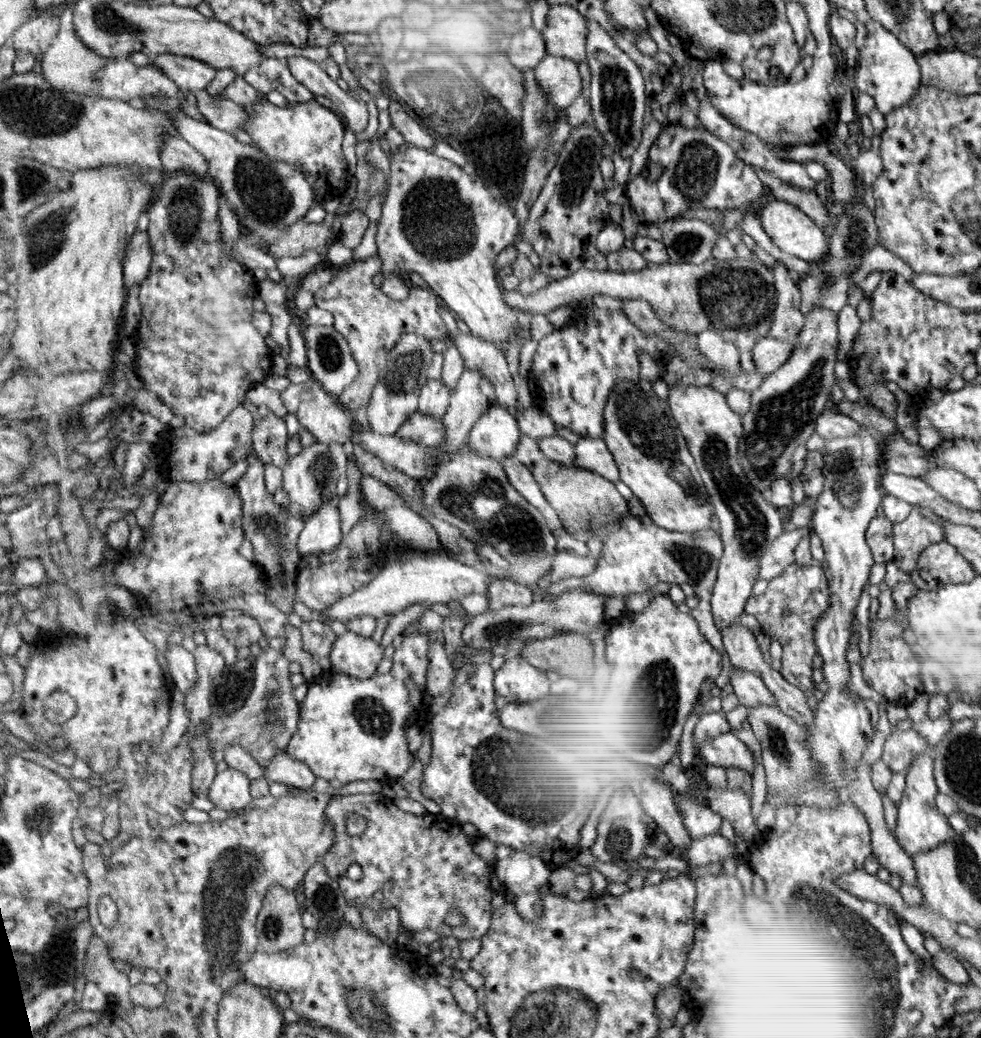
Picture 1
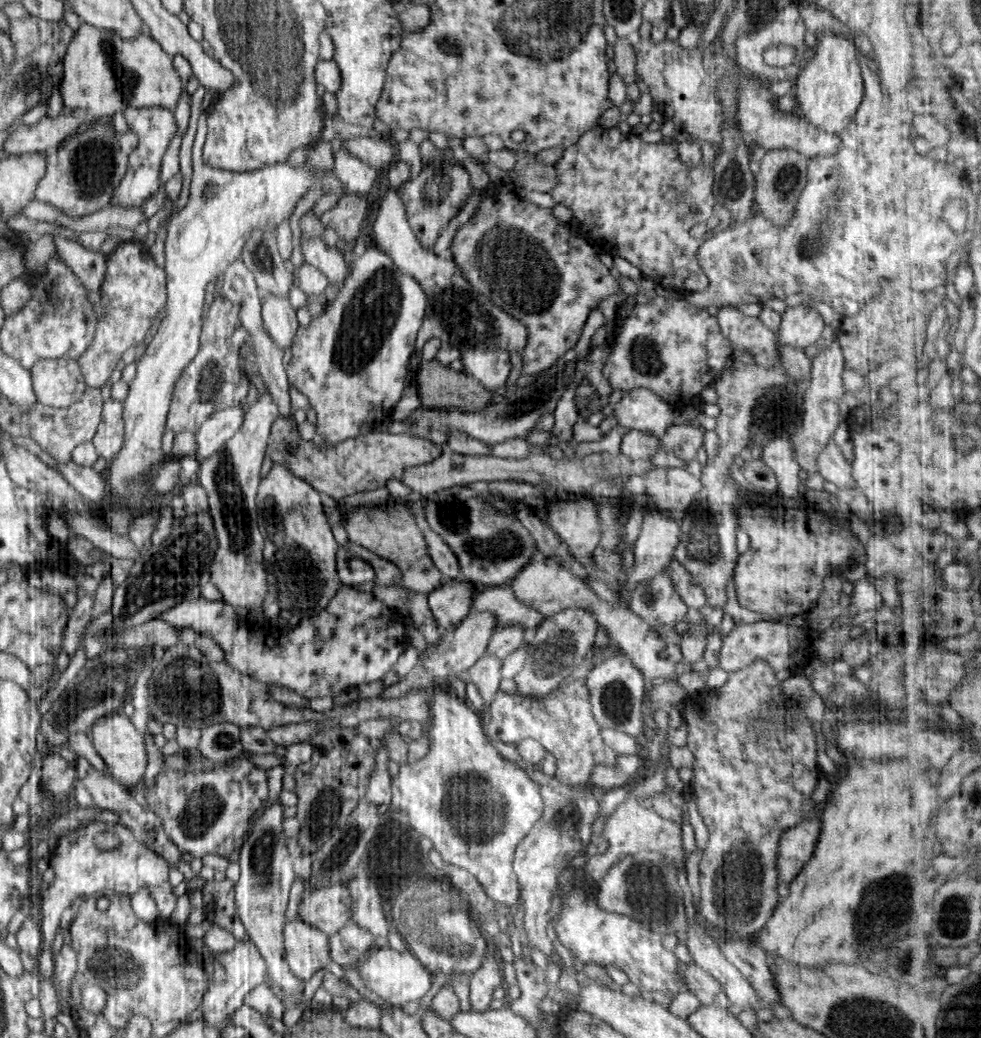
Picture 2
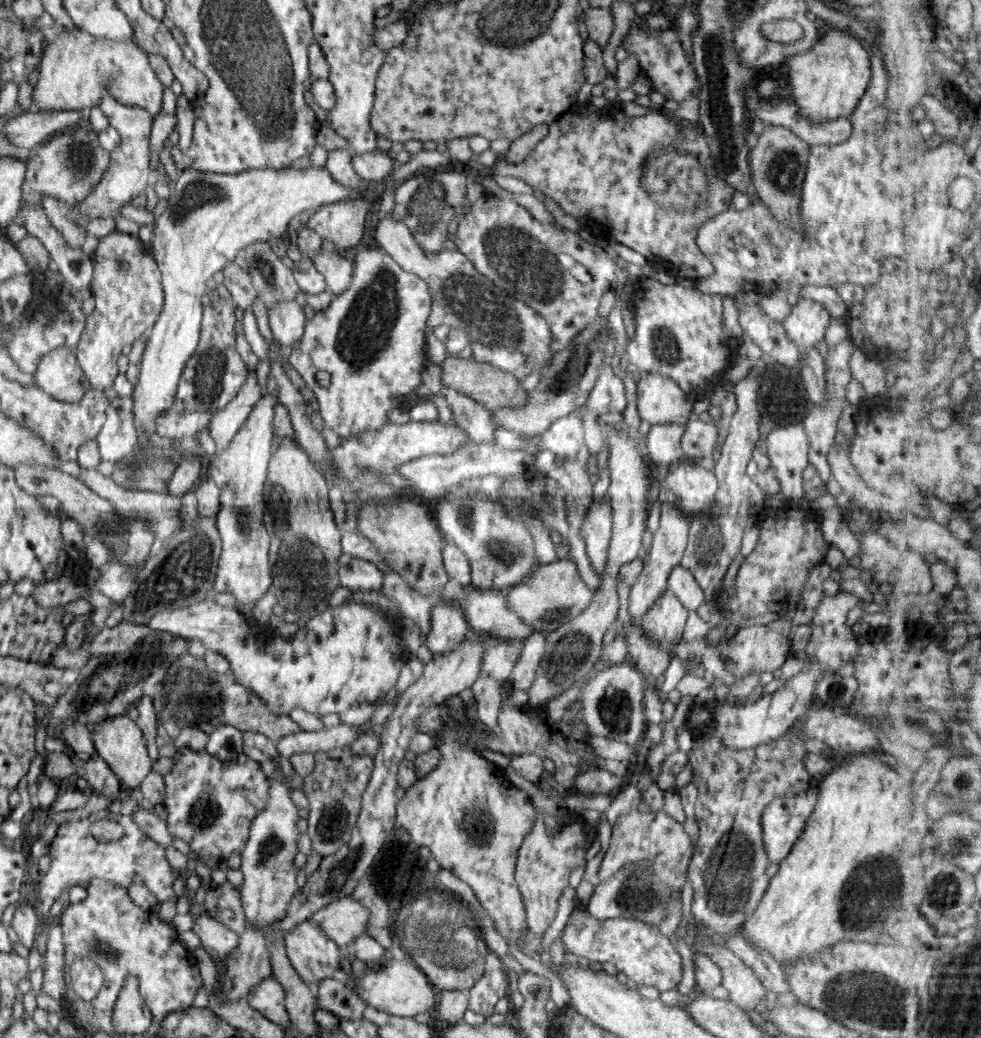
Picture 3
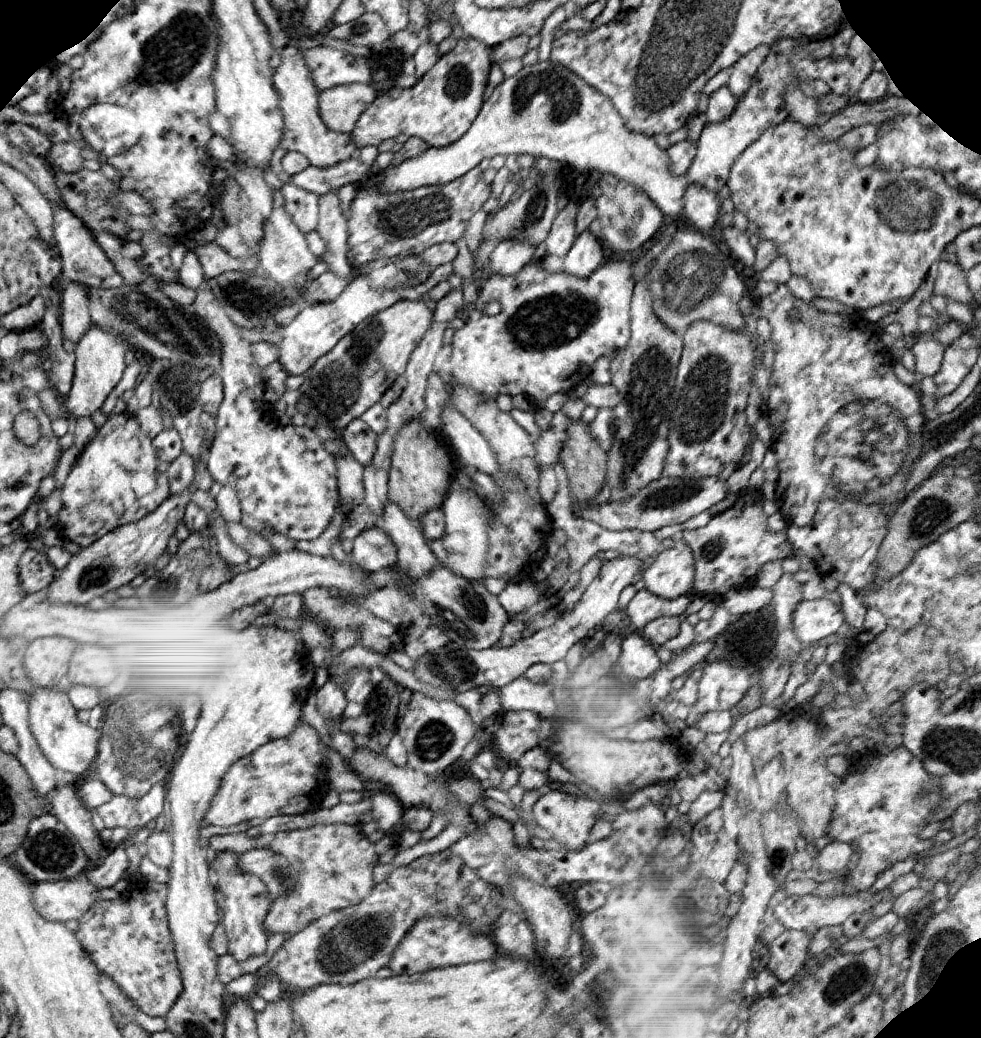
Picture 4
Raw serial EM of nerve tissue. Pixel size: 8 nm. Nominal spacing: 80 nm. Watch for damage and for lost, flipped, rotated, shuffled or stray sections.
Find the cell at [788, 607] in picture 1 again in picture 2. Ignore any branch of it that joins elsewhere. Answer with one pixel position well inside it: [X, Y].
[213, 382]

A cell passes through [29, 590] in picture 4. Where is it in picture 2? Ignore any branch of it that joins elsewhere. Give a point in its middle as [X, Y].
[219, 897]

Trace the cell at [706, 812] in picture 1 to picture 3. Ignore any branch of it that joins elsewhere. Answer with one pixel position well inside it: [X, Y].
[340, 165]

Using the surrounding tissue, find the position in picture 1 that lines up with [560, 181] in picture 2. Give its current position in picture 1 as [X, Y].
[501, 874]

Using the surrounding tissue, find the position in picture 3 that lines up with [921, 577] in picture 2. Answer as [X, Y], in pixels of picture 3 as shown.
[911, 576]

